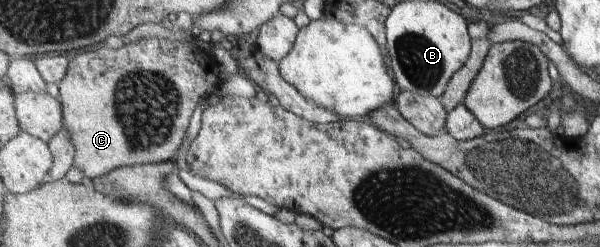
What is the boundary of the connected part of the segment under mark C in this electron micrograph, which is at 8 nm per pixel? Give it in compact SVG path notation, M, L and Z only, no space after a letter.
M187 37L179 40L145 38L125 44L121 49L113 49L106 44L96 51L76 55L58 88L64 122L76 147L75 166L84 172L84 181L89 182L126 165L173 160L186 138L190 116L198 108L200 100L219 90L222 84L220 73L211 51L198 48Z

